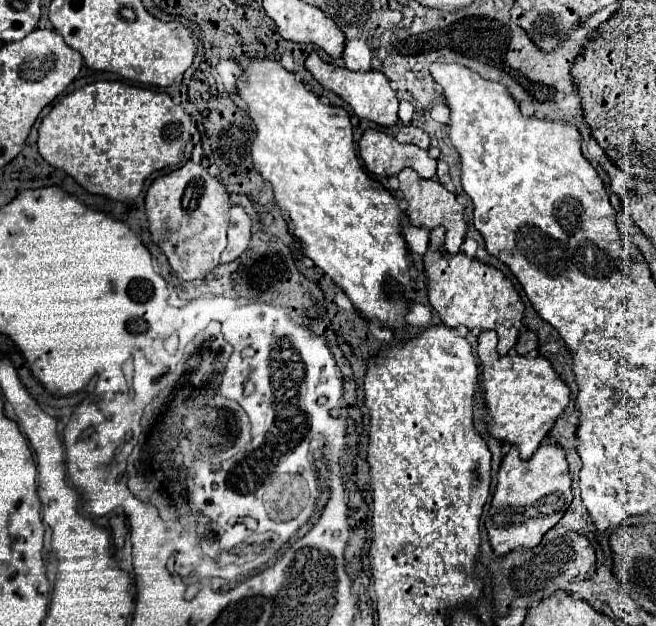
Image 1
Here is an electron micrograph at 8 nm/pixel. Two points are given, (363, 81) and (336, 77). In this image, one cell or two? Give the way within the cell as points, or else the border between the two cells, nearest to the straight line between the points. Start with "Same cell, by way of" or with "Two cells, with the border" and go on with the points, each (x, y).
Same cell, by way of (350, 76)

